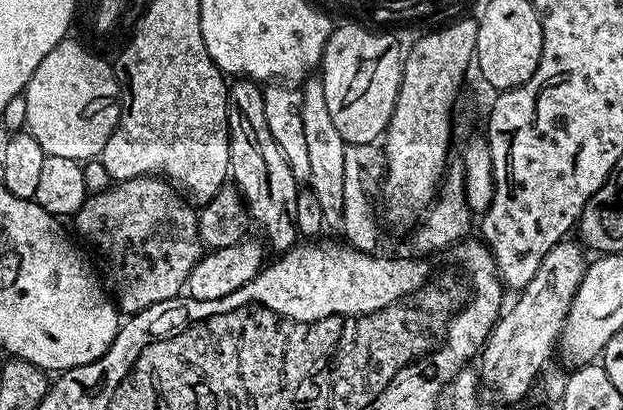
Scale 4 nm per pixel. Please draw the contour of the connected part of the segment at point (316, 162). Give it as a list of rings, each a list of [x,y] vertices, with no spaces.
[[[313,74],[302,84],[302,127],[308,148],[310,178],[307,187],[322,205],[322,218],[325,229],[342,229],[342,201],[344,198],[344,179],[346,179],[346,158],[350,154],[349,145],[345,144],[342,134],[330,118],[330,109],[326,107],[326,90],[323,79]]]

